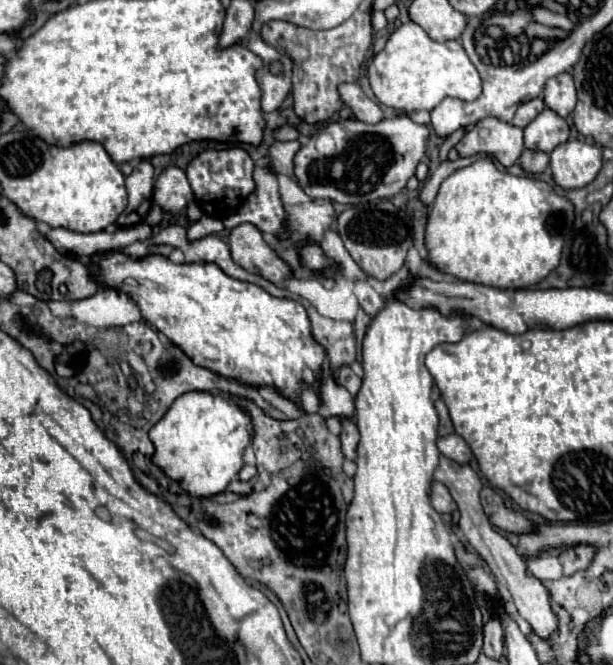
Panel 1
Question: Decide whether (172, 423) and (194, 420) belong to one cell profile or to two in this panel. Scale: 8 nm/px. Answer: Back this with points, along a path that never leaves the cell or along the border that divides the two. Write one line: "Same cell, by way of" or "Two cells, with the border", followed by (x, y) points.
Same cell, by way of (182, 414)

